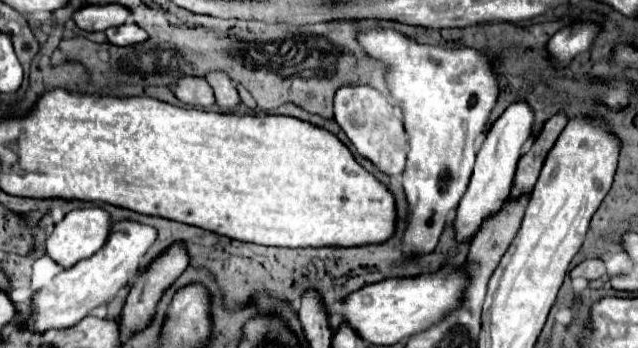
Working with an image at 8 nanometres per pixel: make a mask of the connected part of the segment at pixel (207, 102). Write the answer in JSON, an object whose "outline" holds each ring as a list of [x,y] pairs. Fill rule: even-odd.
{"outline":[[[181,76],[173,86],[175,98],[189,106],[211,106],[215,104],[215,94],[205,78],[201,76]]]}

